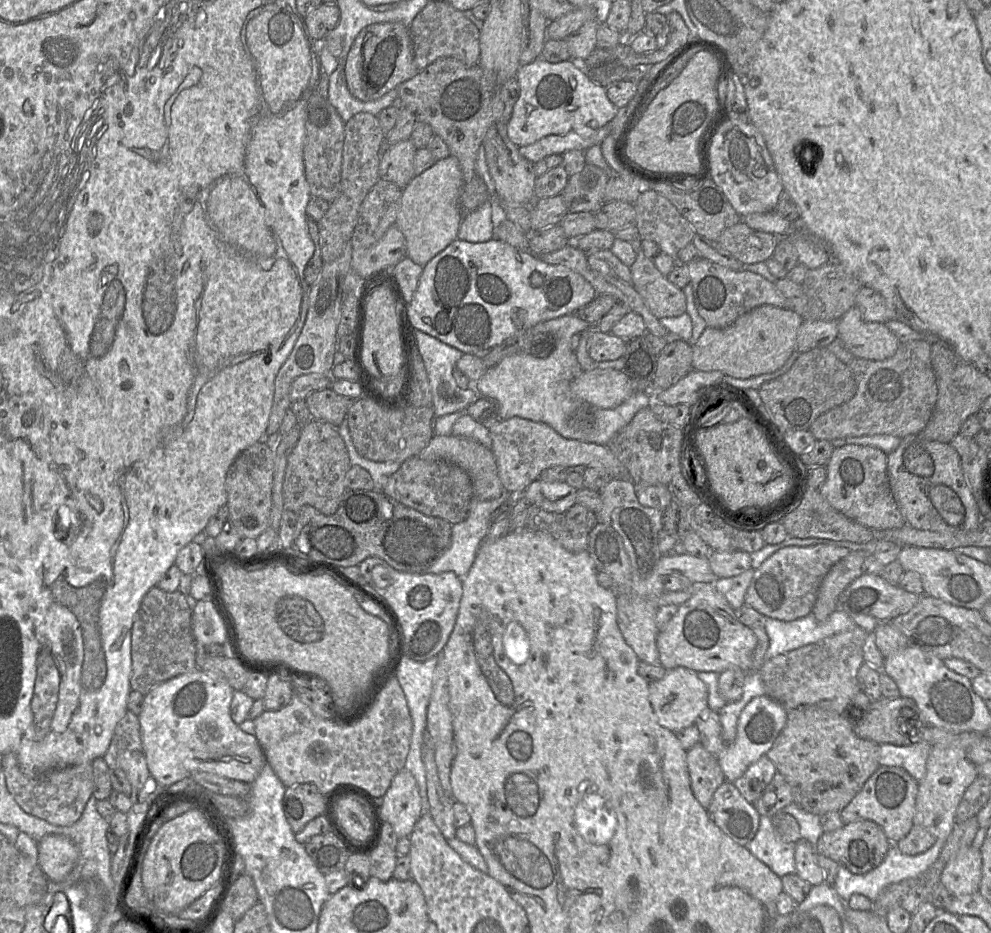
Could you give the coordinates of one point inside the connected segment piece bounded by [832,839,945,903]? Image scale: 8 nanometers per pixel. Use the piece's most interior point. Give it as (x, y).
(896, 867)

